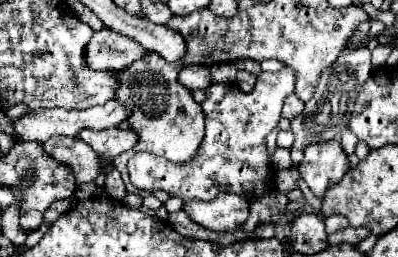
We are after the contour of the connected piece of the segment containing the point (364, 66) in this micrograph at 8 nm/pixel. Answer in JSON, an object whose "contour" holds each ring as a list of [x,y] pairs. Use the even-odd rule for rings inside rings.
{"contour":[[[361,46],[361,52],[359,50],[345,50],[337,58],[335,64],[331,64],[327,70],[321,72],[317,86],[315,86],[315,92],[313,92],[313,98],[309,102],[305,102],[305,110],[299,116],[295,116],[295,120],[291,120],[291,130],[295,134],[295,142],[291,146],[293,164],[289,170],[277,172],[275,182],[277,182],[279,194],[285,196],[287,192],[297,188],[297,180],[301,178],[299,176],[299,162],[303,160],[301,152],[305,146],[339,138],[341,132],[347,128],[353,106],[355,106],[355,96],[359,94],[359,88],[365,84],[365,80],[371,76],[371,68],[373,68],[371,66],[371,52],[365,46]]]}

